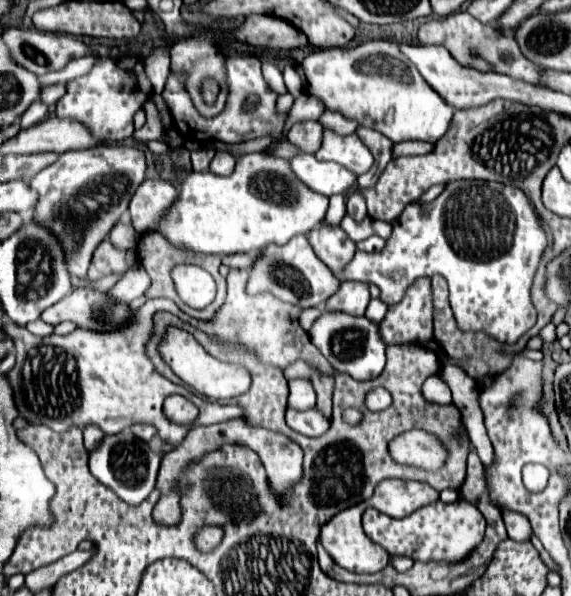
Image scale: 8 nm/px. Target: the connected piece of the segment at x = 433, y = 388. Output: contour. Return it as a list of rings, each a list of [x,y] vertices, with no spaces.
[[[433,374],[431,378],[427,378],[427,382],[423,384],[423,396],[427,400],[431,400],[431,402],[435,400],[439,404],[449,404],[451,402],[451,390],[439,374]]]

